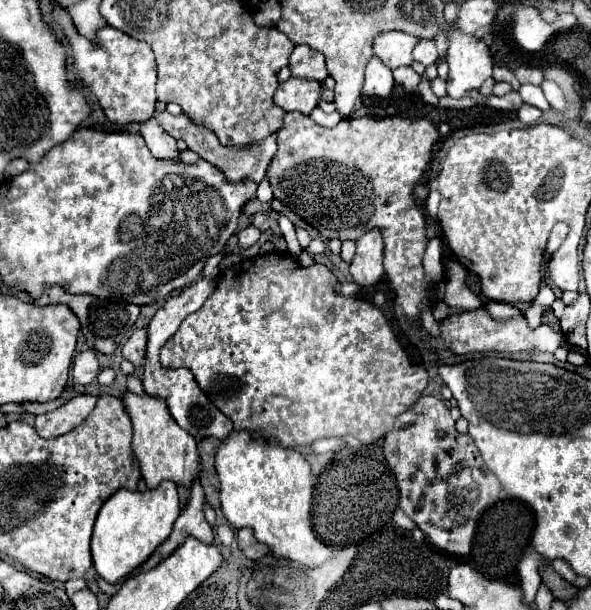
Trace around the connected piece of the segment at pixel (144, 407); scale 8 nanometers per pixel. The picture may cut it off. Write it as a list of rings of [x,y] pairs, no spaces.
[[[126,390],[122,402],[132,420],[132,428],[134,428],[132,450],[140,462],[140,472],[146,480],[146,486],[156,488],[162,480],[172,480],[190,488],[190,482],[194,476],[198,476],[198,468],[200,468],[196,440],[186,430],[180,430],[176,422],[172,422],[172,416],[168,414],[168,406],[164,406],[164,402],[160,402],[158,398],[152,398],[148,394],[138,396]]]

